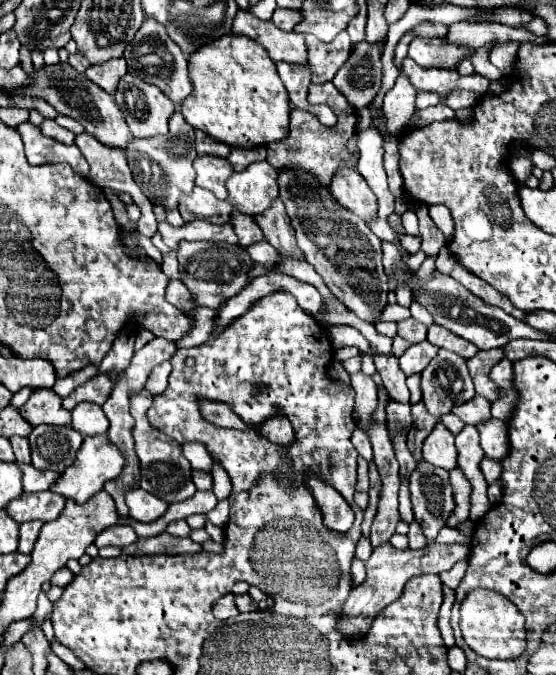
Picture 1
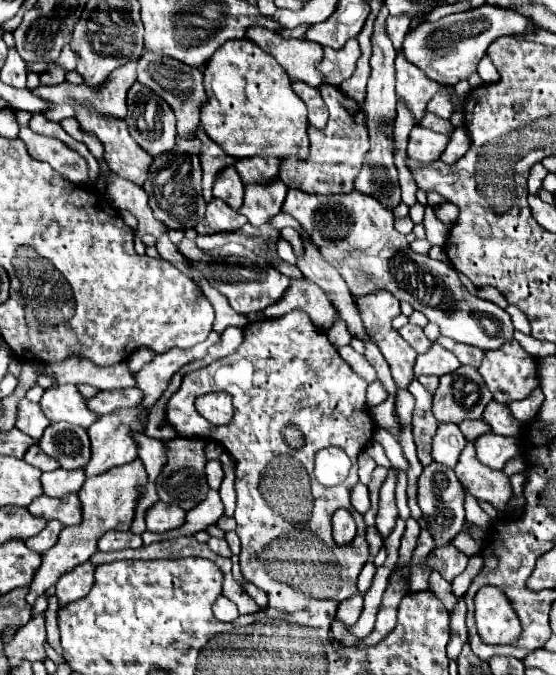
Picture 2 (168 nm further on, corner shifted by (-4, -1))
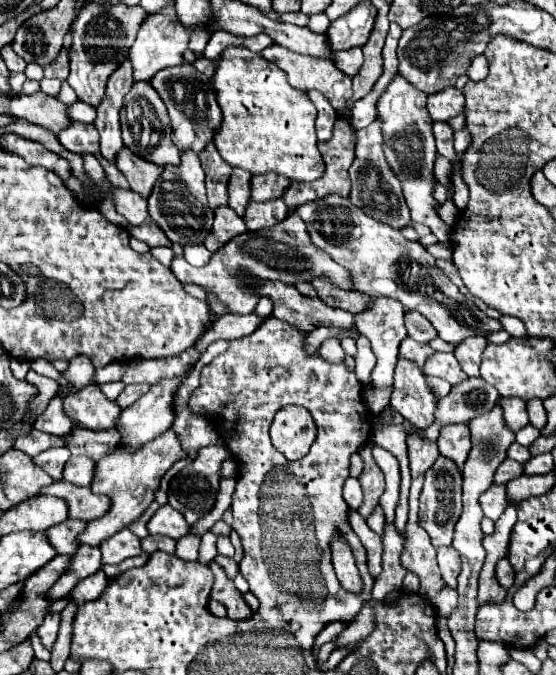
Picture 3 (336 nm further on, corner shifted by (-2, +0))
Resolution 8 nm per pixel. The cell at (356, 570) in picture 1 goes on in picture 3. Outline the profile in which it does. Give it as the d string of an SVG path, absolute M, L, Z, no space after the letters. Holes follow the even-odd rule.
M332 622L332 624L328 624L328 626L318 634L318 638L316 638L316 642L314 642L314 648L320 648L322 644L332 642L344 628L346 628L346 626L344 626L342 622Z

